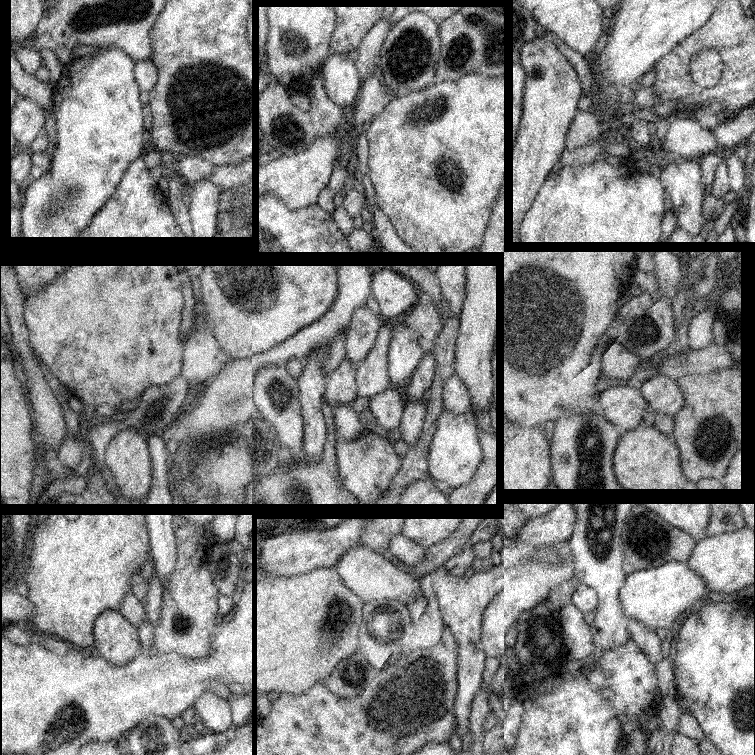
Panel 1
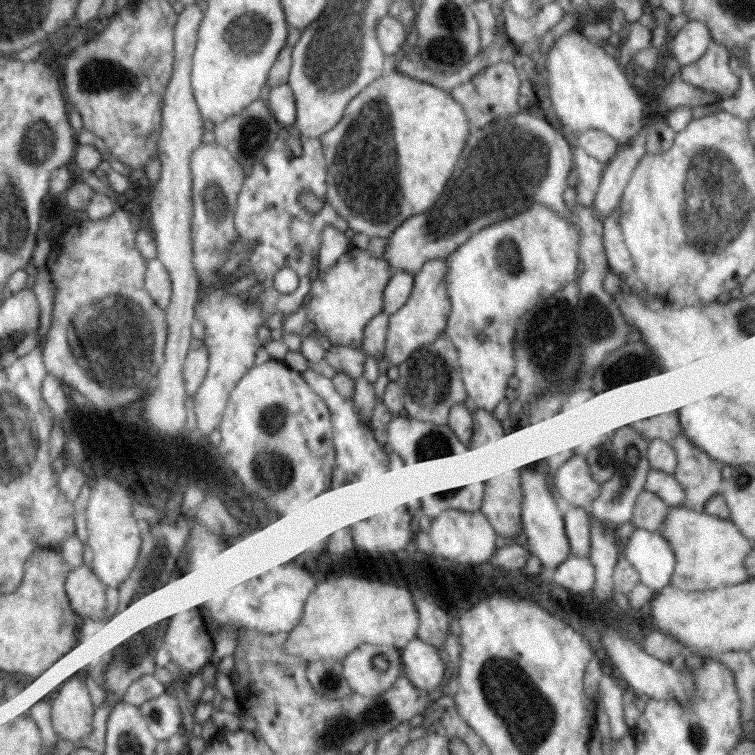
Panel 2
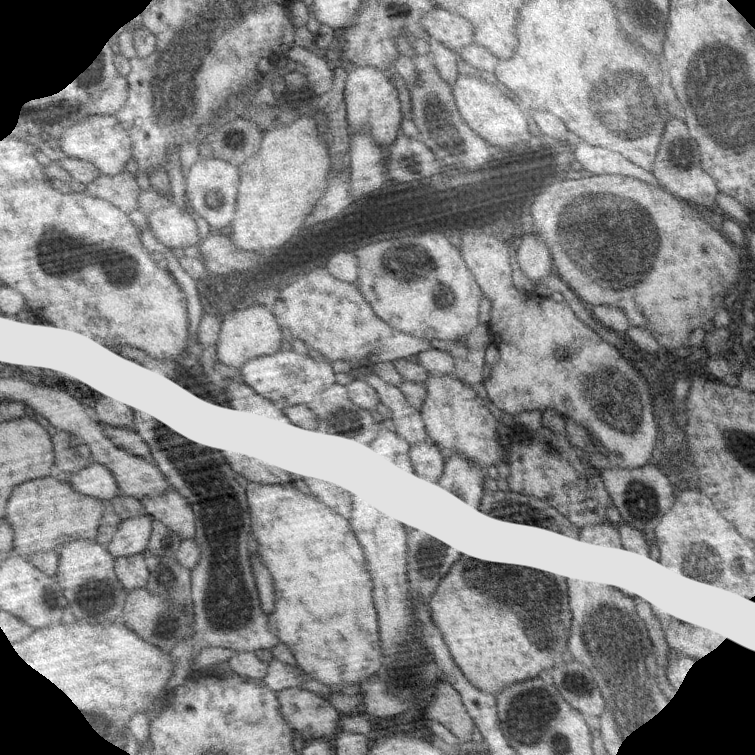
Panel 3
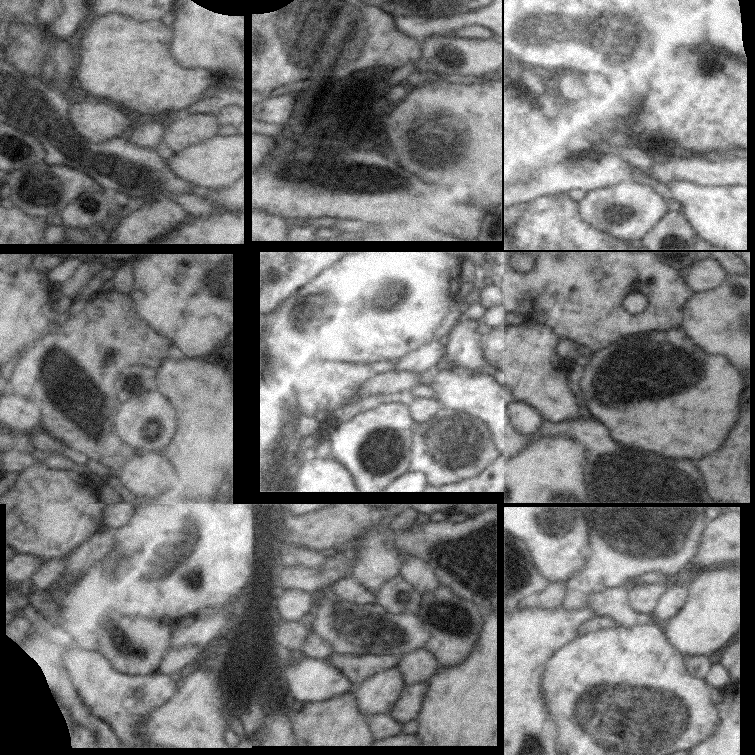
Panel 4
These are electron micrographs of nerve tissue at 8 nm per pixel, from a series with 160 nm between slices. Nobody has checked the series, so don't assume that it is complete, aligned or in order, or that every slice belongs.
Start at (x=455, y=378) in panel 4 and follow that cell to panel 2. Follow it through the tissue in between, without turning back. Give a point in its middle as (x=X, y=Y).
(x=424, y=316)

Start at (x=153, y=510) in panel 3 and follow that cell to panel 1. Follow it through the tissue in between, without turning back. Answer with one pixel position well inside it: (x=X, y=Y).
(x=619, y=362)

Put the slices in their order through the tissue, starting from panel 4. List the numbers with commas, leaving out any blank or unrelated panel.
4, 2, 3, 1

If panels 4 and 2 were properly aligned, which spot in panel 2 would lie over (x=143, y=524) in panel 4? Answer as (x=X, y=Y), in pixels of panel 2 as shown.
(x=471, y=708)

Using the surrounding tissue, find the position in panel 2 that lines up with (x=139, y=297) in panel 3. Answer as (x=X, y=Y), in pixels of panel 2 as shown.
(x=508, y=635)

